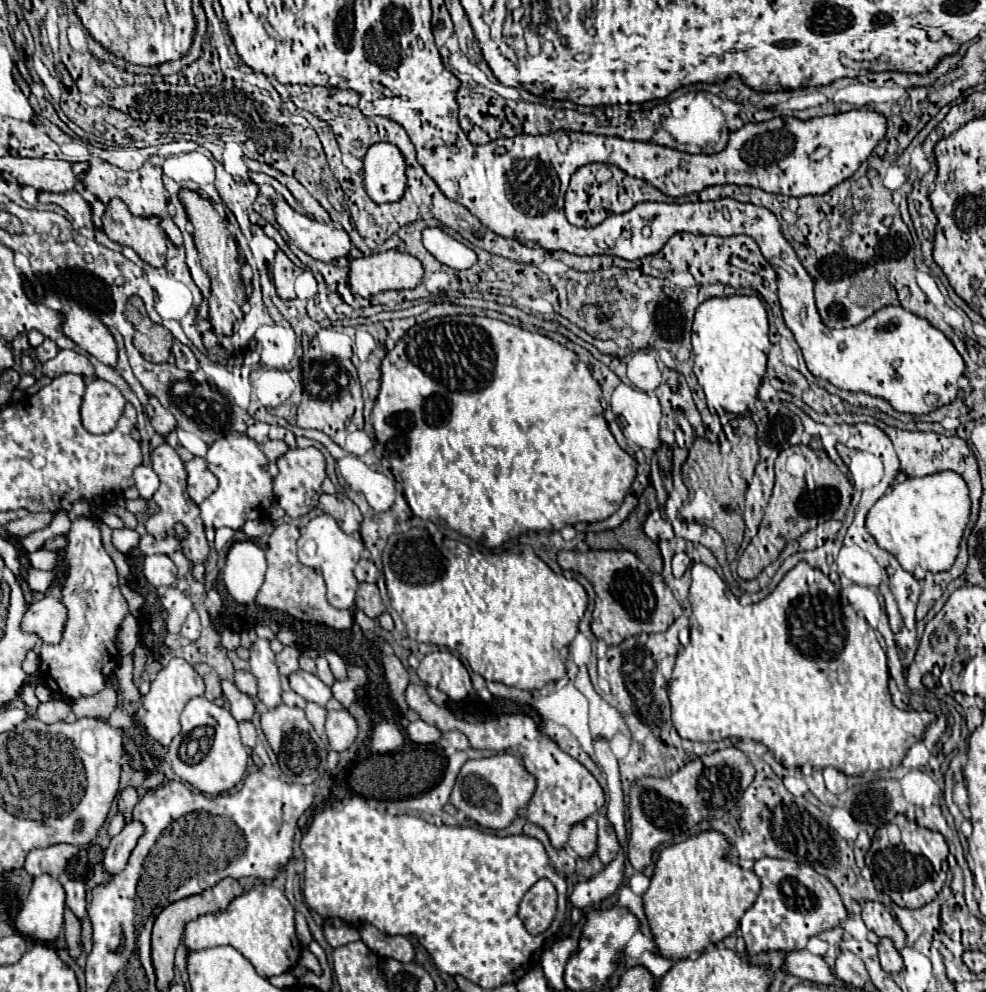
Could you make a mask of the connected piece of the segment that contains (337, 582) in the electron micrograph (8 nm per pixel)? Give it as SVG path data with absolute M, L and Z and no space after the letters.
M316 515L304 529L302 535L298 539L298 559L300 563L312 567L316 573L320 571L320 575L326 581L328 587L328 603L336 609L350 609L354 607L356 601L356 589L358 589L358 581L354 577L354 565L360 559L364 545L362 541L346 535L338 523L330 517L330 515Z

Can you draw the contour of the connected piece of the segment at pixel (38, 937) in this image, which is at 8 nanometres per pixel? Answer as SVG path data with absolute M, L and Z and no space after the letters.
M50 875L36 877L30 895L16 909L12 923L18 933L32 941L56 941L64 925L62 885Z

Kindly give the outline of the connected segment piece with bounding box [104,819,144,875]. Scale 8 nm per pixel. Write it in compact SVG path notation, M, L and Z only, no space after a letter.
M130 821L116 837L112 837L110 847L104 853L104 867L108 873L116 875L126 867L126 861L132 853L132 849L136 847L138 839L144 833L144 825L140 821Z

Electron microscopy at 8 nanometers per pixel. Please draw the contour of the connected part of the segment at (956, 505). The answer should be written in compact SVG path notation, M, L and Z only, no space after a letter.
M940 471L920 479L908 477L906 481L896 483L870 509L866 517L866 529L882 549L890 551L900 561L900 565L908 573L914 573L916 567L922 567L924 571L930 571L930 573L940 573L940 571L948 571L954 565L968 517L970 517L970 495L968 495L968 487L964 479L954 471Z

